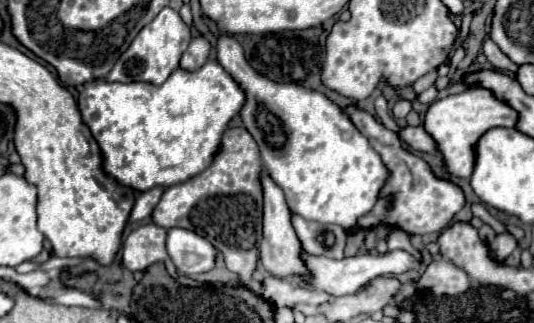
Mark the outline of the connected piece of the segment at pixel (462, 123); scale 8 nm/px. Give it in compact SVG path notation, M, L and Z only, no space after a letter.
M467 88L461 94L453 94L443 100L435 100L425 114L423 126L427 134L437 142L445 170L455 178L469 178L473 172L473 164L475 164L473 146L479 140L479 136L495 126L513 128L515 122L517 122L517 112L509 108L507 104L499 102L489 90Z

